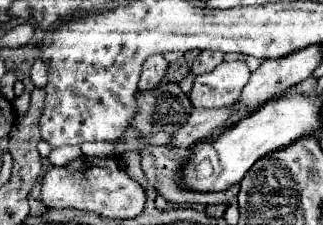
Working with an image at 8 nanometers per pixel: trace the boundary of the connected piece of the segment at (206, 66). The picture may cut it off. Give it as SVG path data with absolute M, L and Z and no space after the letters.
M200 51L200 55L196 57L194 65L192 65L192 75L202 75L212 71L214 67L218 67L224 61L224 55L220 51Z

